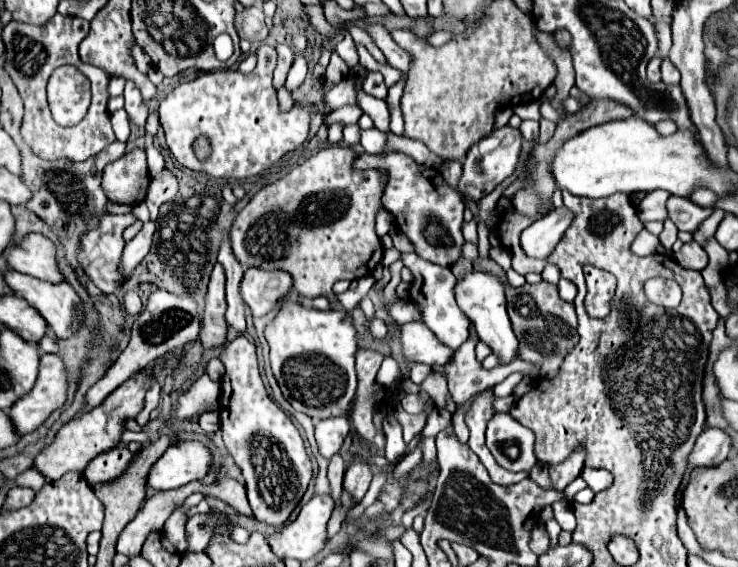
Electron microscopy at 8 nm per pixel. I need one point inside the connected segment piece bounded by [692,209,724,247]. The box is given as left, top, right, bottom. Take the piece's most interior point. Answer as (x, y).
(705, 232)

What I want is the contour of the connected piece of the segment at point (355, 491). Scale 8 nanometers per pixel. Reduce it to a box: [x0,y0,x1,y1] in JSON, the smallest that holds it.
[344,463,372,503]

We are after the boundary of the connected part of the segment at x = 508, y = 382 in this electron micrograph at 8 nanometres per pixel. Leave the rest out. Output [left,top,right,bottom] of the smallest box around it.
[494,373,522,397]

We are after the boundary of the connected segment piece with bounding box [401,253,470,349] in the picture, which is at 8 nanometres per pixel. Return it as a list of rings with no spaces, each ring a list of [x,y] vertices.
[[[403,253],[401,260],[404,266],[410,269],[414,277],[409,294],[412,301],[414,301],[414,305],[418,307],[420,315],[422,315],[422,323],[430,331],[436,333],[440,343],[444,343],[450,349],[458,349],[468,339],[470,321],[460,311],[460,307],[456,305],[456,299],[454,299],[456,277],[452,275],[452,271],[448,267],[440,267],[440,265],[430,263],[430,261],[424,261],[416,253]]]

